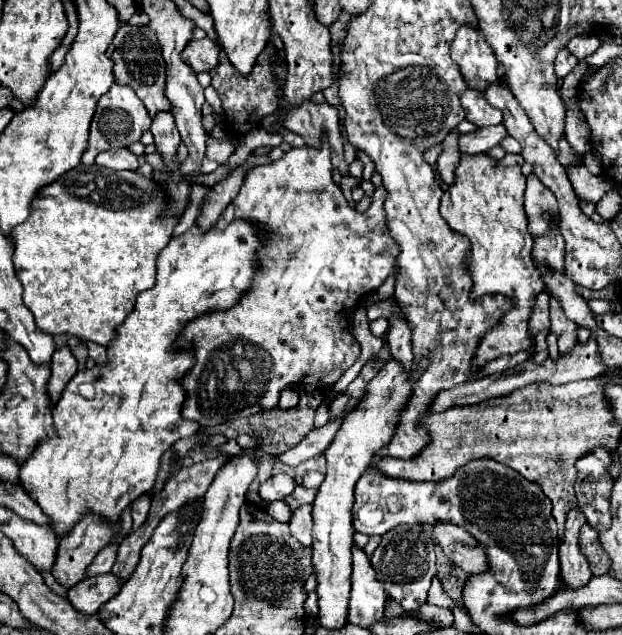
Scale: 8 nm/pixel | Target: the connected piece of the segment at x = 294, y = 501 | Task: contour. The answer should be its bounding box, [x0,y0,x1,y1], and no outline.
[284,485,316,511]

